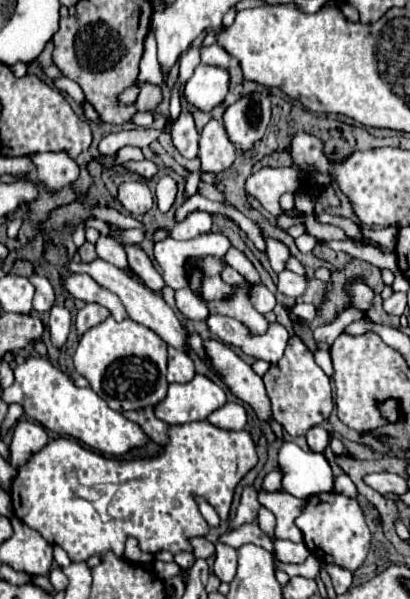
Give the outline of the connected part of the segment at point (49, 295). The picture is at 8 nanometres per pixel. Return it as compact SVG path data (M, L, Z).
M31 275L29 281L35 285L35 299L33 299L33 309L37 313L45 313L53 307L53 301L55 301L55 293L53 293L53 287L51 283L47 281L47 277L41 277L41 275Z

